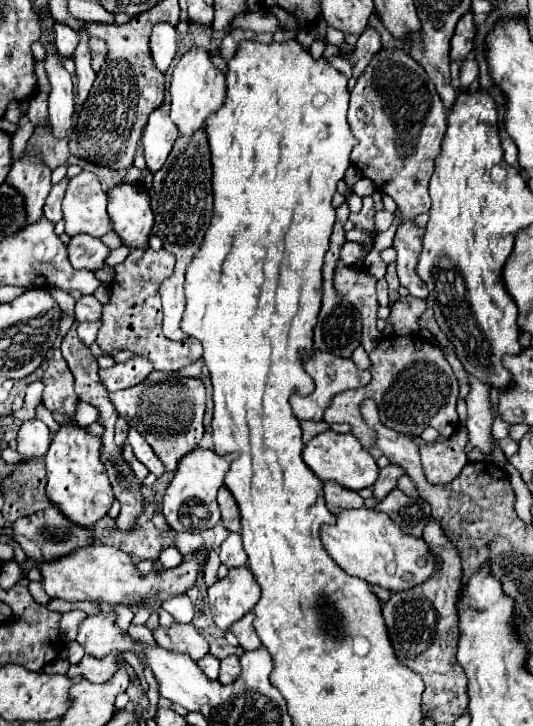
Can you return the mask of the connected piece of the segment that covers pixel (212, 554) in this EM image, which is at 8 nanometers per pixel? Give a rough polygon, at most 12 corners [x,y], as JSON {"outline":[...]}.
{"outline":[[209,548],[204,566],[207,587],[218,581],[218,569],[221,561],[218,549]]}

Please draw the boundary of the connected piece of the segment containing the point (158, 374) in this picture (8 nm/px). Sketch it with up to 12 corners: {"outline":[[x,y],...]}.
{"outline":[[152,371],[110,393],[166,471],[204,435],[200,379]]}

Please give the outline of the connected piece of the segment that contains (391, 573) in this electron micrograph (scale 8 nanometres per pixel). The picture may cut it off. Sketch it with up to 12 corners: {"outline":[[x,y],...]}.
{"outline":[[374,509],[320,531],[352,577],[388,591],[440,567],[422,537]]}

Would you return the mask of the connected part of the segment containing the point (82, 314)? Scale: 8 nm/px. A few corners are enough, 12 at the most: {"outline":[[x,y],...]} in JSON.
{"outline":[[94,295],[76,301],[76,321],[98,321],[102,303]]}

